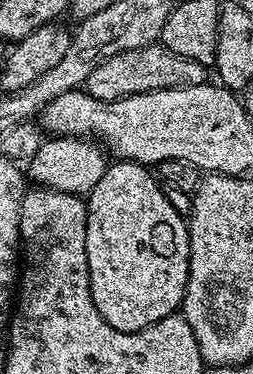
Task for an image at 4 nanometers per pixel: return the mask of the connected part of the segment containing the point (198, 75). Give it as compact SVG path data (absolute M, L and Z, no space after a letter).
M161 43L112 55L108 61L110 65L104 62L100 63L102 69L96 67L98 73L92 71L94 77L88 75L84 86L85 92L91 93L101 101L115 101L121 97L130 97L134 93L151 93L154 89L179 89L185 85L205 85L208 81L207 66L184 55L176 55Z

